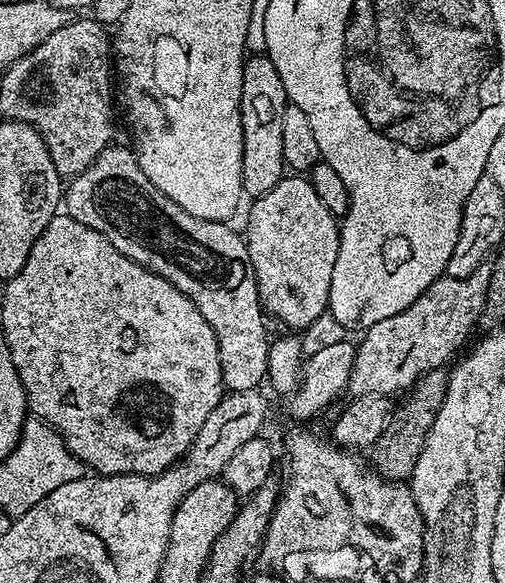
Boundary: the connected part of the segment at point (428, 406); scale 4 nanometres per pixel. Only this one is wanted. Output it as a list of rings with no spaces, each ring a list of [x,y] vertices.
[[[446,368],[434,369],[425,374],[417,384],[411,386],[406,396],[402,398],[404,399],[403,406],[400,409],[398,406],[392,412],[387,429],[373,446],[373,454],[375,453],[373,468],[379,476],[387,481],[410,482],[411,477],[415,474],[417,459],[427,445],[427,436],[431,434],[435,413],[443,405],[448,380],[449,373]]]

